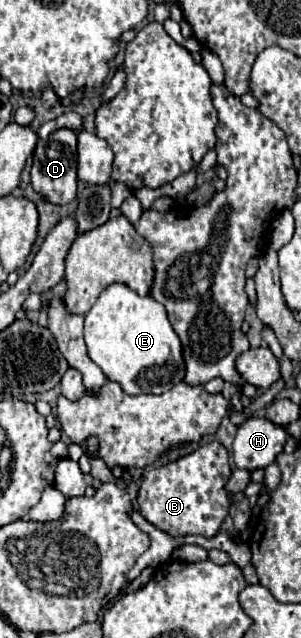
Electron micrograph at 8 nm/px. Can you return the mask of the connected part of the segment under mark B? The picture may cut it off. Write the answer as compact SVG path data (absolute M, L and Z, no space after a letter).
M208 442L192 454L144 474L138 488L140 512L150 524L170 536L200 534L212 538L230 510L230 498L224 490L228 478L230 464L226 448L220 442Z

